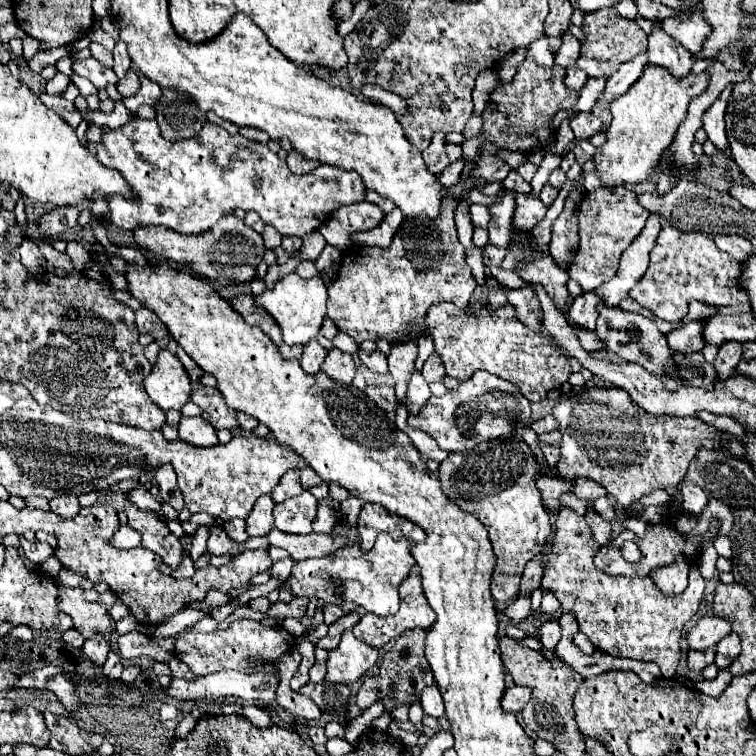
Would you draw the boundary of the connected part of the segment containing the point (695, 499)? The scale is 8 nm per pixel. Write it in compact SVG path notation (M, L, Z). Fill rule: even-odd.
M685 483L683 485L683 507L687 507L691 513L703 513L703 509L707 507L707 503L709 503L709 499L707 499L707 495L703 493L703 489L699 489L697 485L693 485L693 483Z

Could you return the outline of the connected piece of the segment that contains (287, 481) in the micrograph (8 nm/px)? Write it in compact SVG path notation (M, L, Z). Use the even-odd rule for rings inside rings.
M291 471L291 473L285 473L281 477L281 481L277 483L277 487L271 491L271 499L275 503L281 503L283 499L289 499L289 497L297 495L299 491L303 491L301 485L299 485L299 473Z

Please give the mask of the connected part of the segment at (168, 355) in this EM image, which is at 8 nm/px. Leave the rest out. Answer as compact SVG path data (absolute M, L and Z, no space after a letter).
M161 349L153 371L145 377L145 391L163 411L181 409L191 395L191 379L173 351Z

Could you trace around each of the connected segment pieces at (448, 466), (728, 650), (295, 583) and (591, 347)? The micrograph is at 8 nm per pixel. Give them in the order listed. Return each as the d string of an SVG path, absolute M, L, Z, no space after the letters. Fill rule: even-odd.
M507 437L491 439L491 441L481 443L475 449L471 449L471 453L449 455L445 461L441 461L437 477L441 481L443 493L453 503L457 503L463 511L475 515L489 531L489 539L493 543L493 551L497 557L497 565L491 575L493 599L503 601L503 603L507 603L509 599L515 599L515 595L519 593L519 579L523 575L525 565L545 549L547 539L551 535L551 519L549 519L547 509L543 509L539 489L535 485L537 471L535 471L535 459L531 455L531 447L527 447L525 441L513 441Z
M729 633L727 637L723 637L723 641L717 643L717 657L715 657L715 665L717 669L727 669L735 657L741 653L741 641L737 633Z
M381 533L369 553L363 553L357 545L347 545L323 559L307 559L293 565L293 571L281 587L289 587L295 597L317 597L319 603L345 603L353 601L365 611L387 617L399 611L399 585L415 567L411 557L411 543L401 537L393 539L389 533Z
M573 325L573 329L575 329L575 335L577 335L579 341L581 341L581 347L583 347L587 353L593 353L593 351L601 351L601 349L605 349L605 345L599 341L599 337L597 337L595 331L585 331L585 329L575 327L575 325Z

